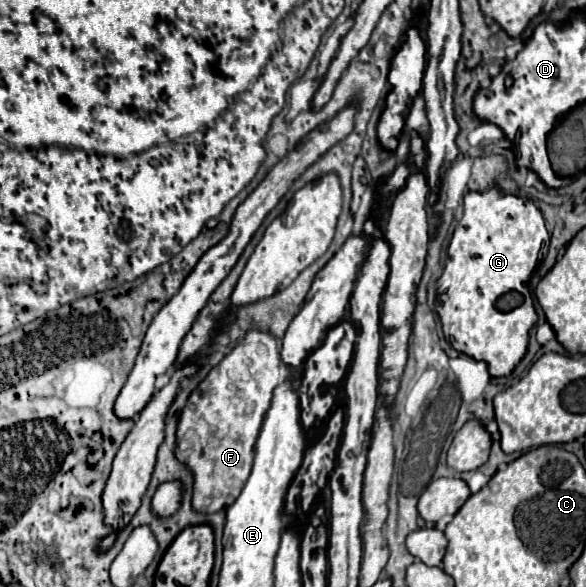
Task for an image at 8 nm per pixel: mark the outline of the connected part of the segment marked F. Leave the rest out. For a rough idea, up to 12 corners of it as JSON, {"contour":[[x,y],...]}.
{"contour":[[247,331],[181,411],[193,509],[243,489],[279,341]]}

